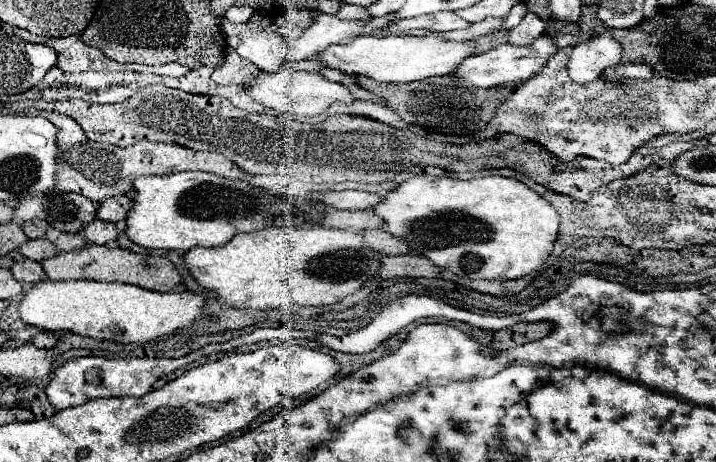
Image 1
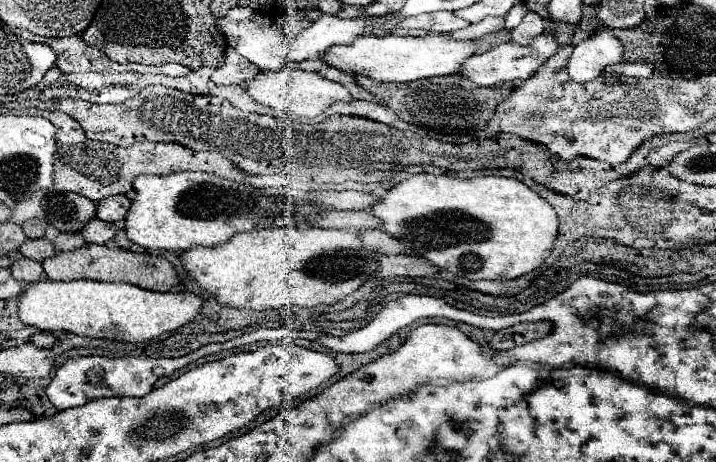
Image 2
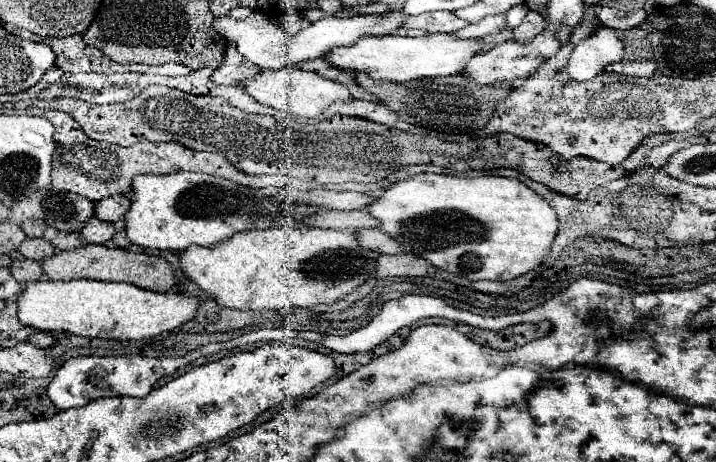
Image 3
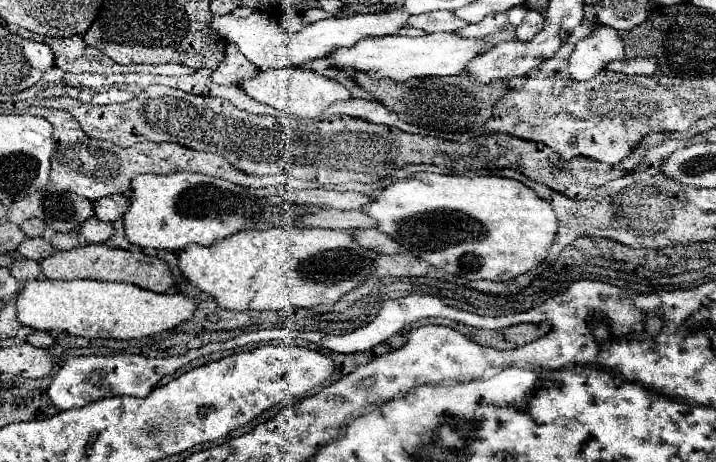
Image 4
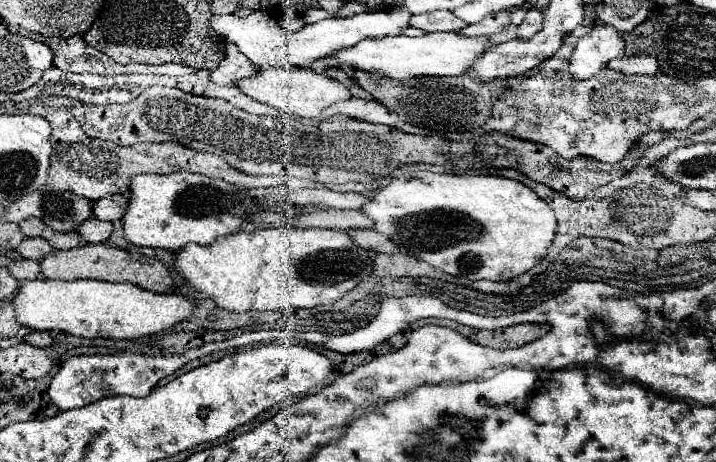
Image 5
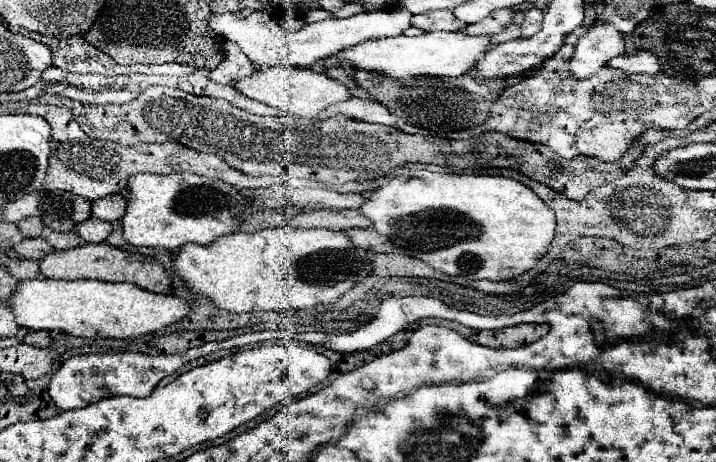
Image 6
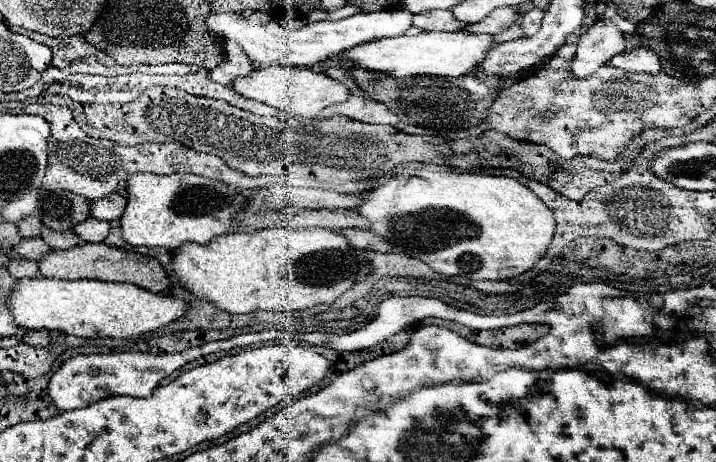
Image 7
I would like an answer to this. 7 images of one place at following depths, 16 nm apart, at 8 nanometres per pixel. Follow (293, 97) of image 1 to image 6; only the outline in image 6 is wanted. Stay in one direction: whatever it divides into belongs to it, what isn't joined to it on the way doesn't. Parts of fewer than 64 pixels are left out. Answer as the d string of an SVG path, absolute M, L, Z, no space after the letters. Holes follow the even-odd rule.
M266 68L256 70L250 78L242 78L236 82L236 88L244 92L244 96L250 96L252 100L258 100L262 104L280 108L288 114L302 116L302 118L316 118L324 108L330 104L342 102L350 98L350 90L340 84L338 80L328 78L326 74L316 74L310 68Z

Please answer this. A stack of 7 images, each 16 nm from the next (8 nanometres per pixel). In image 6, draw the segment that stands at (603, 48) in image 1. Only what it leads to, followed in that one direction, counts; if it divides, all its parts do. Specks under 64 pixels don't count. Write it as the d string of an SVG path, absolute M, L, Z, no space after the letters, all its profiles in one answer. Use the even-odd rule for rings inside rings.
M596 22L588 34L584 34L570 58L570 72L578 80L594 76L612 58L624 54L624 38L614 24Z

